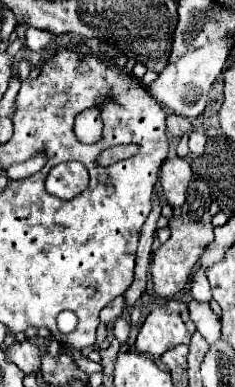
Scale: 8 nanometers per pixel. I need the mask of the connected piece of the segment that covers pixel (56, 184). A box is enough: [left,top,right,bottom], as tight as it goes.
[46,163,88,199]

